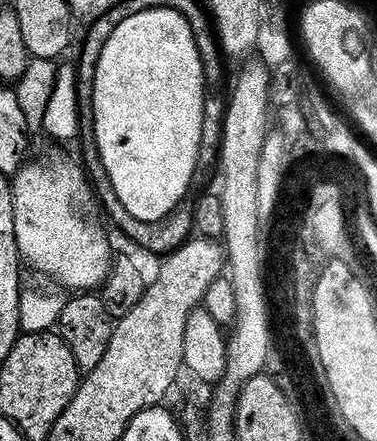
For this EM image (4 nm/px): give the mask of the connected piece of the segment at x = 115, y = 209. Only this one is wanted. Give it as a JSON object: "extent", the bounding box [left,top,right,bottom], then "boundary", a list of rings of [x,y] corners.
{"extent":[80,140,197,256],"boundary":[[[85,140],[80,146],[80,158],[84,177],[88,179],[88,185],[91,193],[94,195],[97,203],[104,205],[104,210],[108,213],[108,218],[133,242],[136,246],[141,246],[144,250],[149,250],[152,254],[163,256],[173,254],[183,242],[193,237],[193,218],[195,216],[195,206],[197,199],[192,196],[186,196],[175,206],[165,218],[160,218],[156,222],[138,222],[132,219],[130,212],[124,210],[124,205],[116,199],[116,194],[112,191],[110,180],[106,176],[103,164],[100,163],[100,157],[96,151],[96,144],[91,140]]]}

